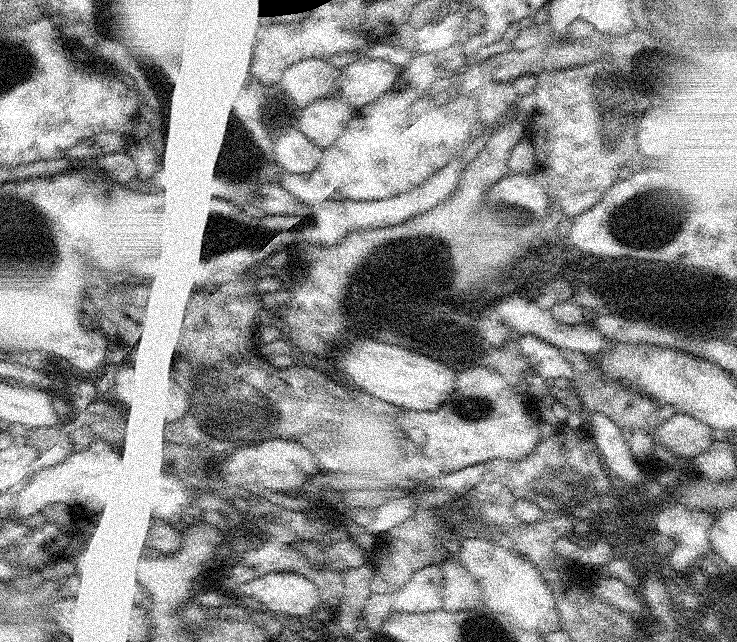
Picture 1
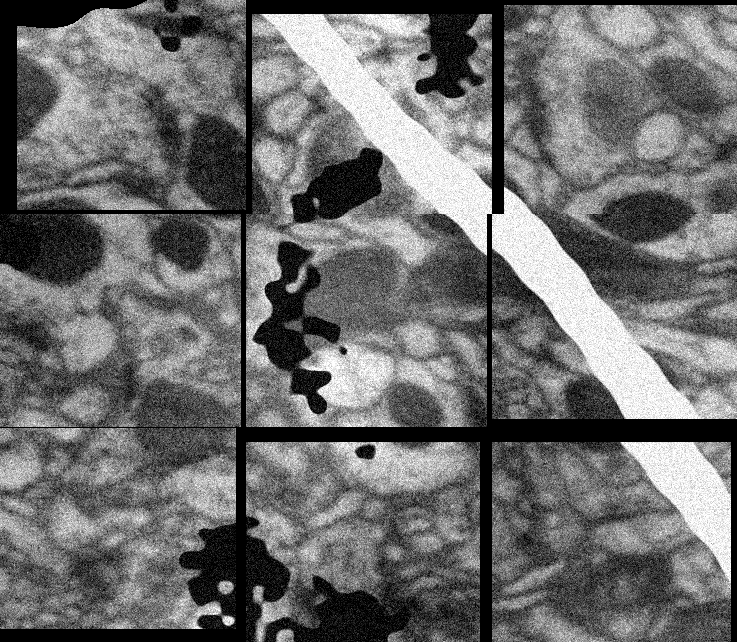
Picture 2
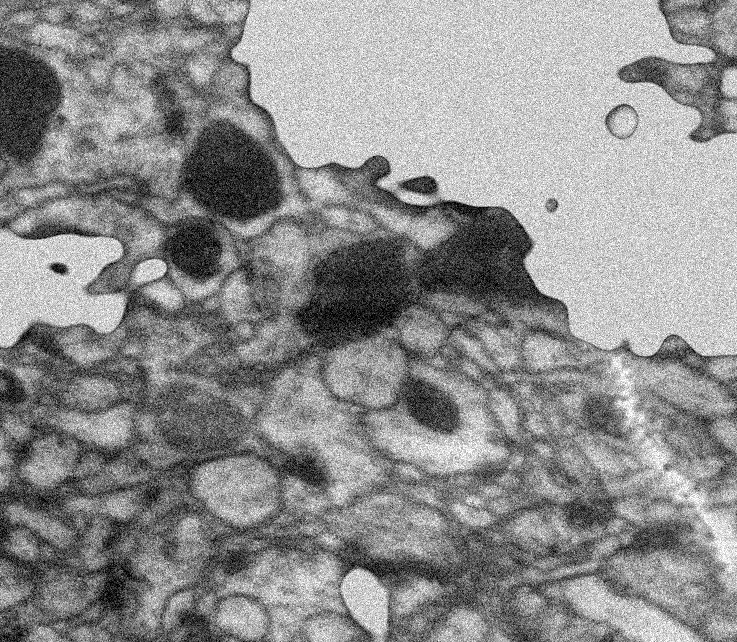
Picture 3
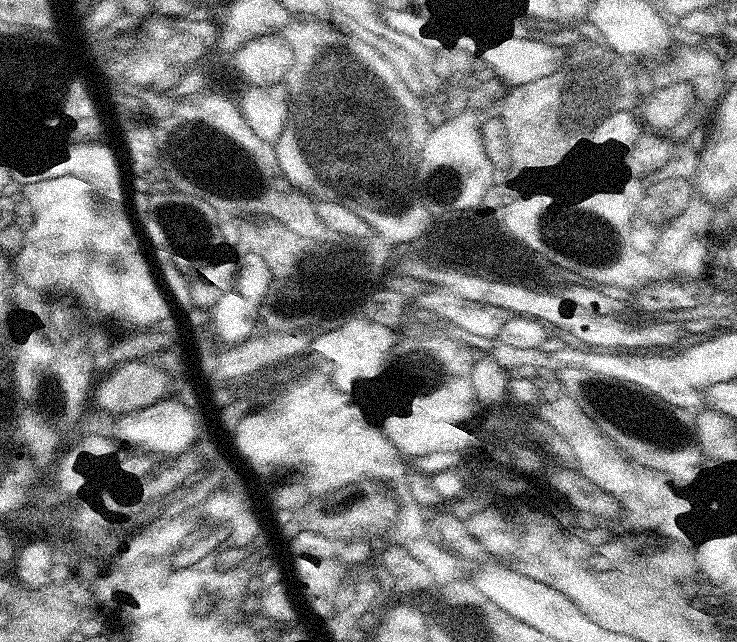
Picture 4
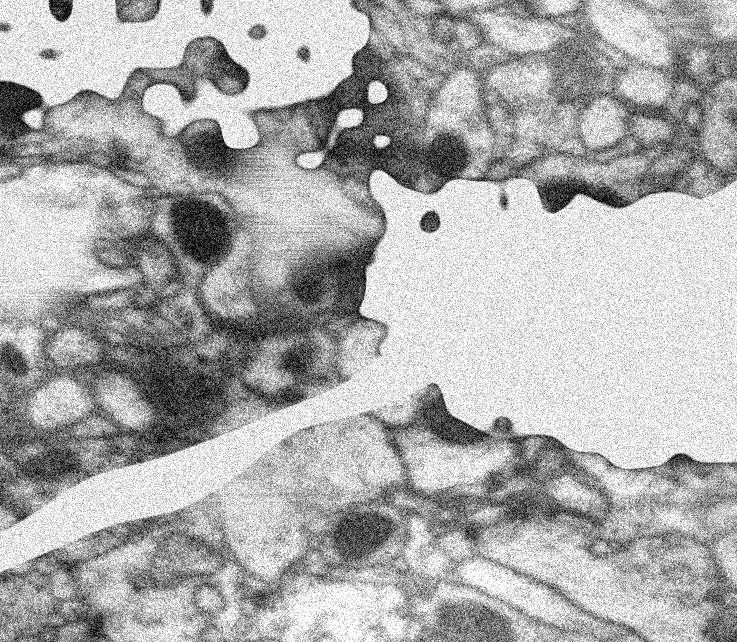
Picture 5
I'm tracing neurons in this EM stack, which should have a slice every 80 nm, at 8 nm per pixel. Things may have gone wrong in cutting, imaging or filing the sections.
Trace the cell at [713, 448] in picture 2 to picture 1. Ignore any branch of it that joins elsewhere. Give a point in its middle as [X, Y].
[684, 436]

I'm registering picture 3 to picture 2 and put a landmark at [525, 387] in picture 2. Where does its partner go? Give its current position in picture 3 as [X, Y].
[535, 398]

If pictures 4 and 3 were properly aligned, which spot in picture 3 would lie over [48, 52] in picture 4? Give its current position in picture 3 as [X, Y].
[28, 76]

